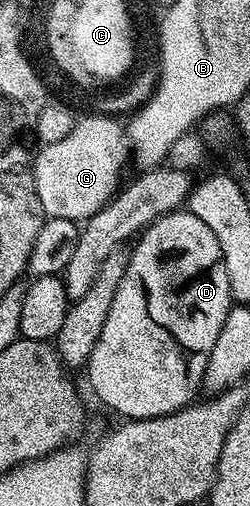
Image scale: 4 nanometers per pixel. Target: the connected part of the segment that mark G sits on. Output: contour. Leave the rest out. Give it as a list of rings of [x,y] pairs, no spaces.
[[[111,116],[92,117],[80,117],[65,140],[43,146],[40,154],[38,151],[34,155],[35,191],[46,217],[82,223],[111,201],[124,181],[123,169],[127,162],[129,166],[129,143],[124,127],[118,126]]]

